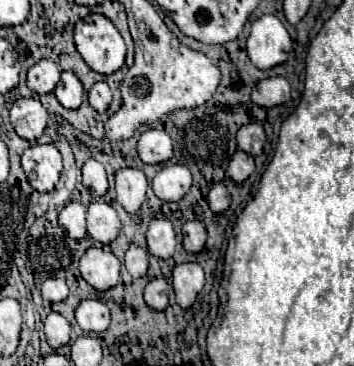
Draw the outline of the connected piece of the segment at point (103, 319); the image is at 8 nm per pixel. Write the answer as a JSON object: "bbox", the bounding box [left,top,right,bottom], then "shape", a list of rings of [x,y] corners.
{"bbox":[75,300,109,332],"shape":[[[83,300],[75,310],[75,318],[85,332],[105,332],[109,328],[109,308],[99,300]]]}

